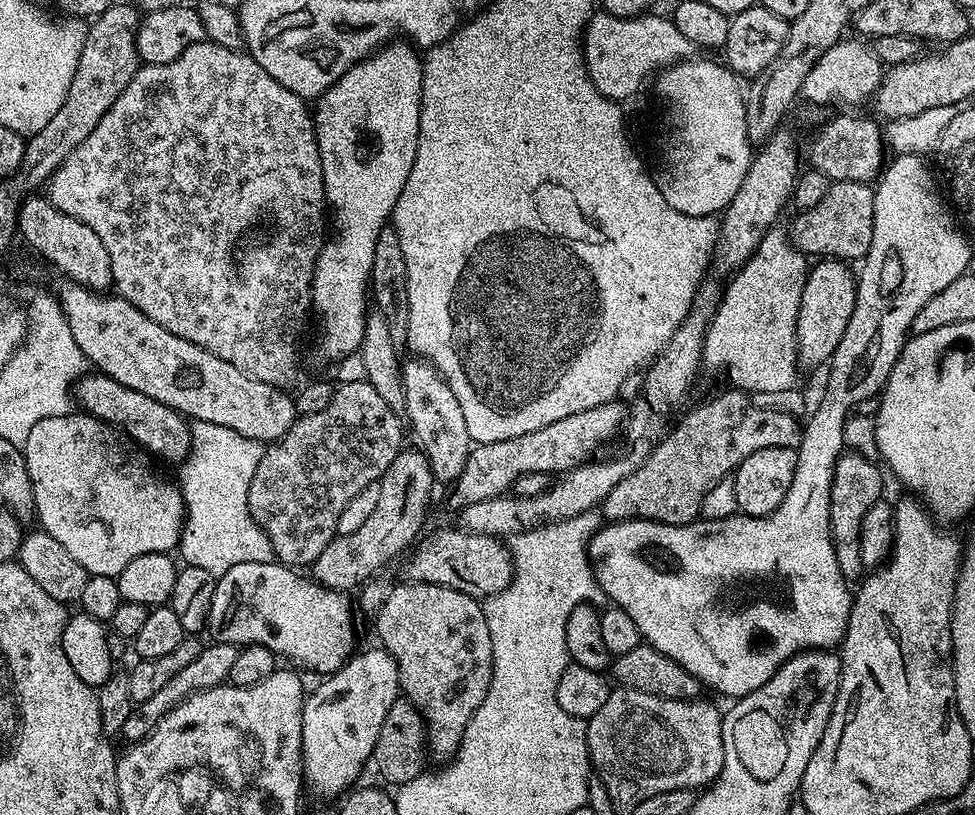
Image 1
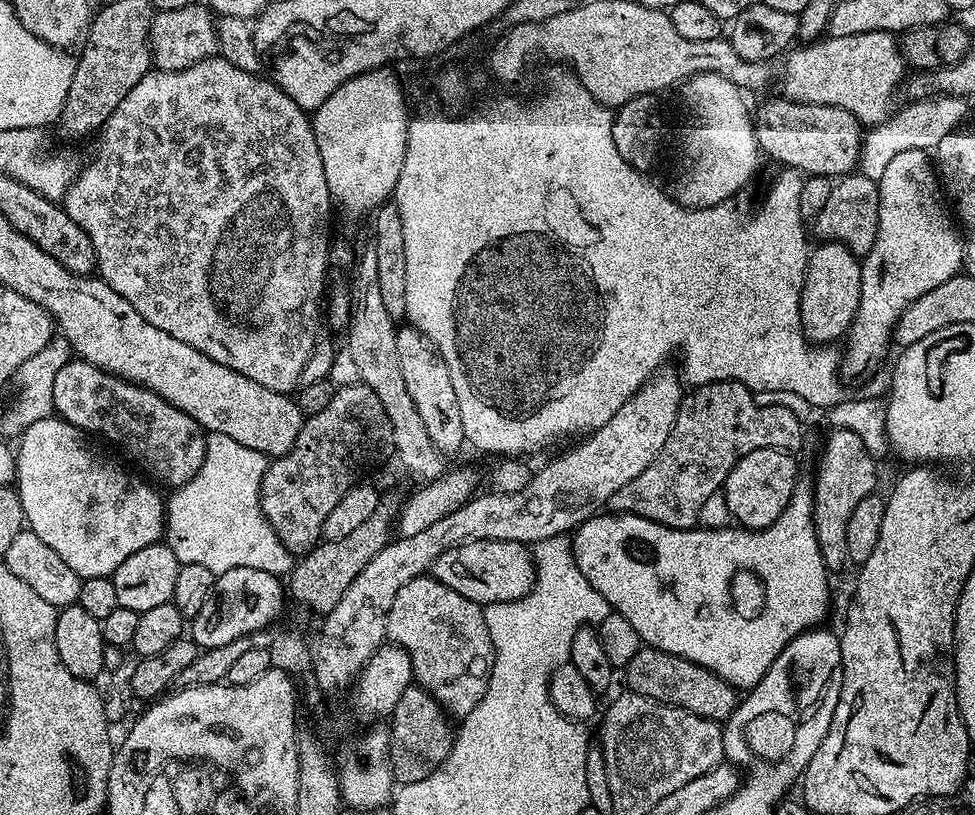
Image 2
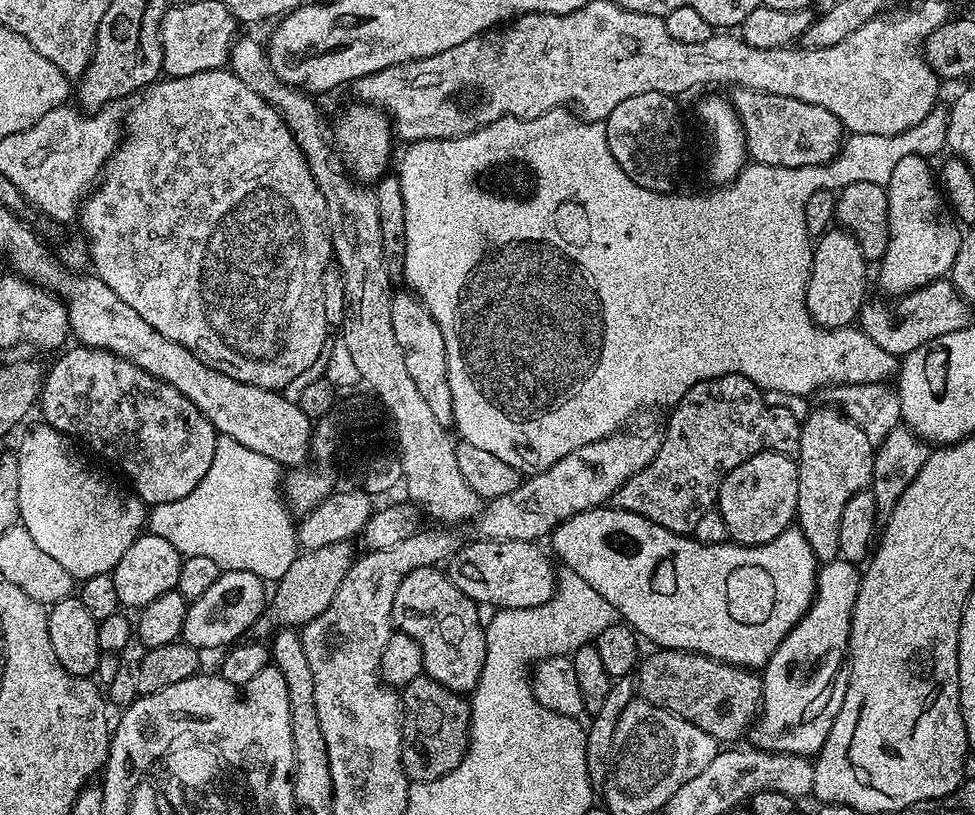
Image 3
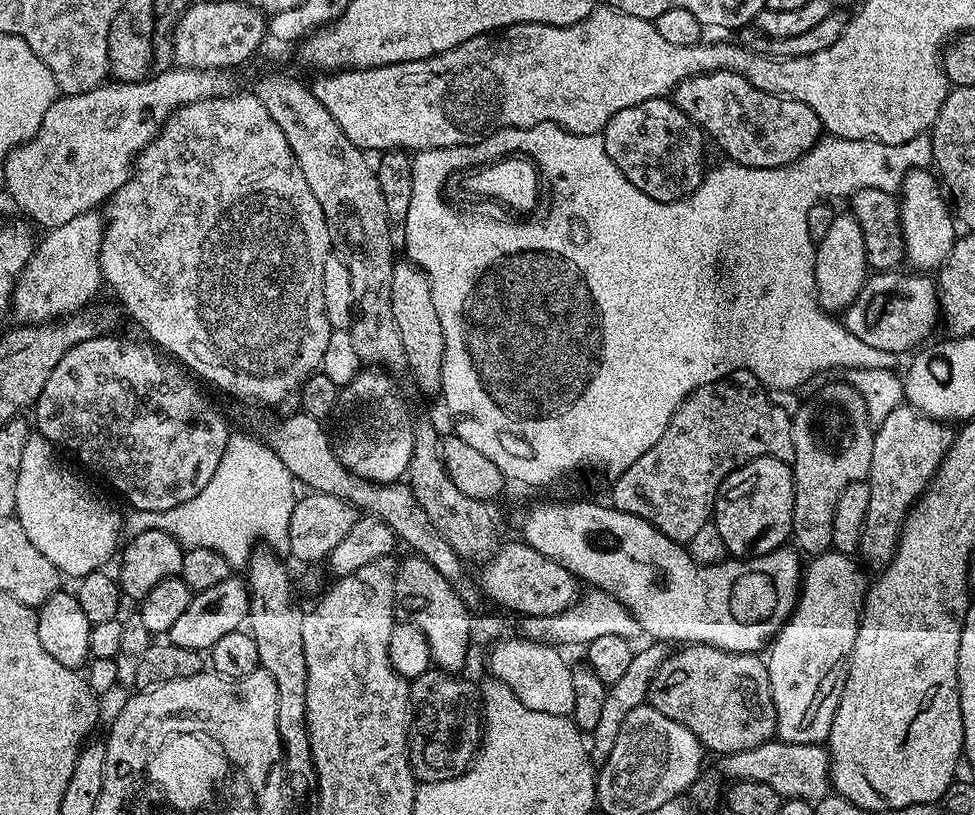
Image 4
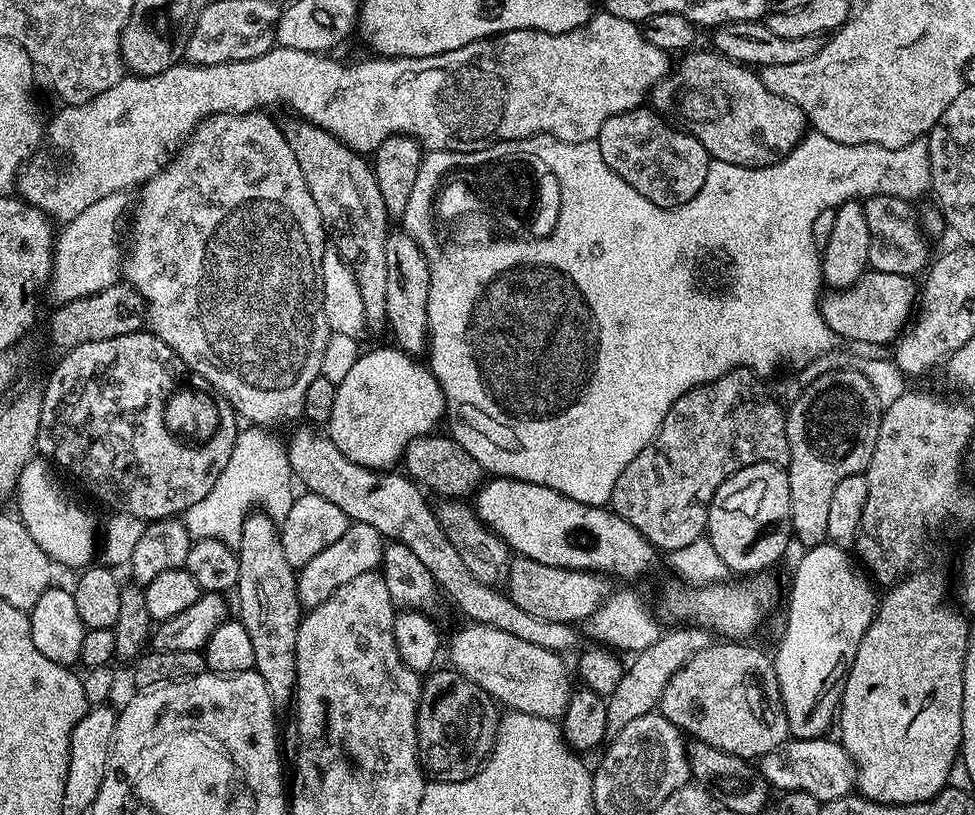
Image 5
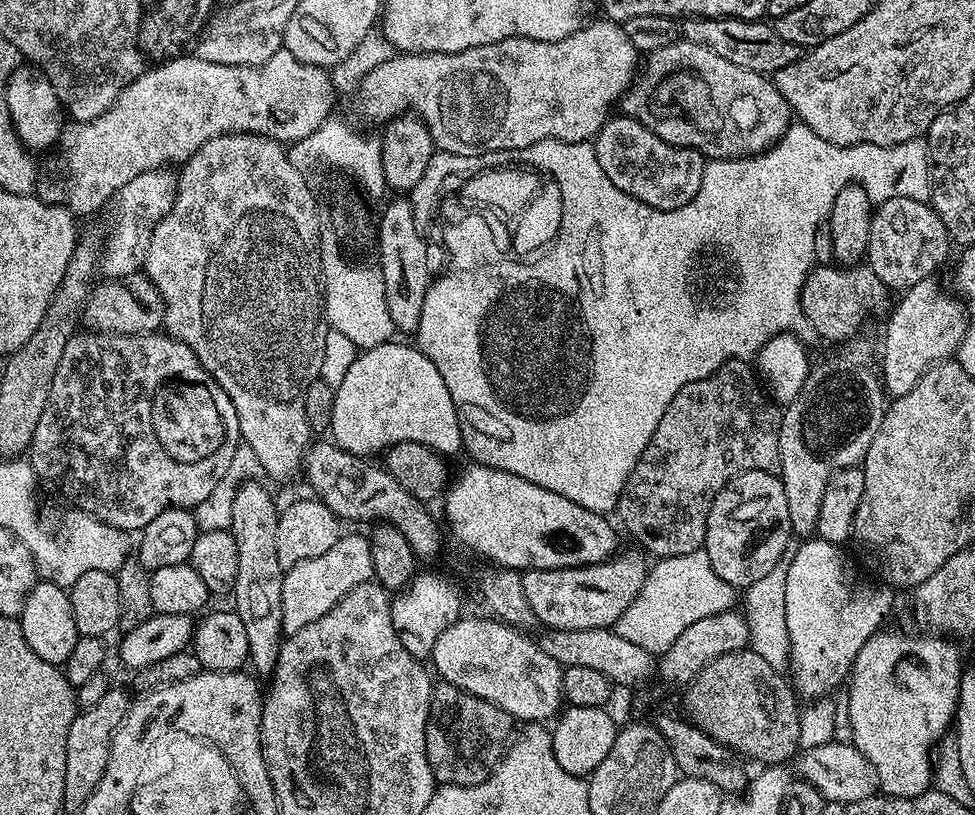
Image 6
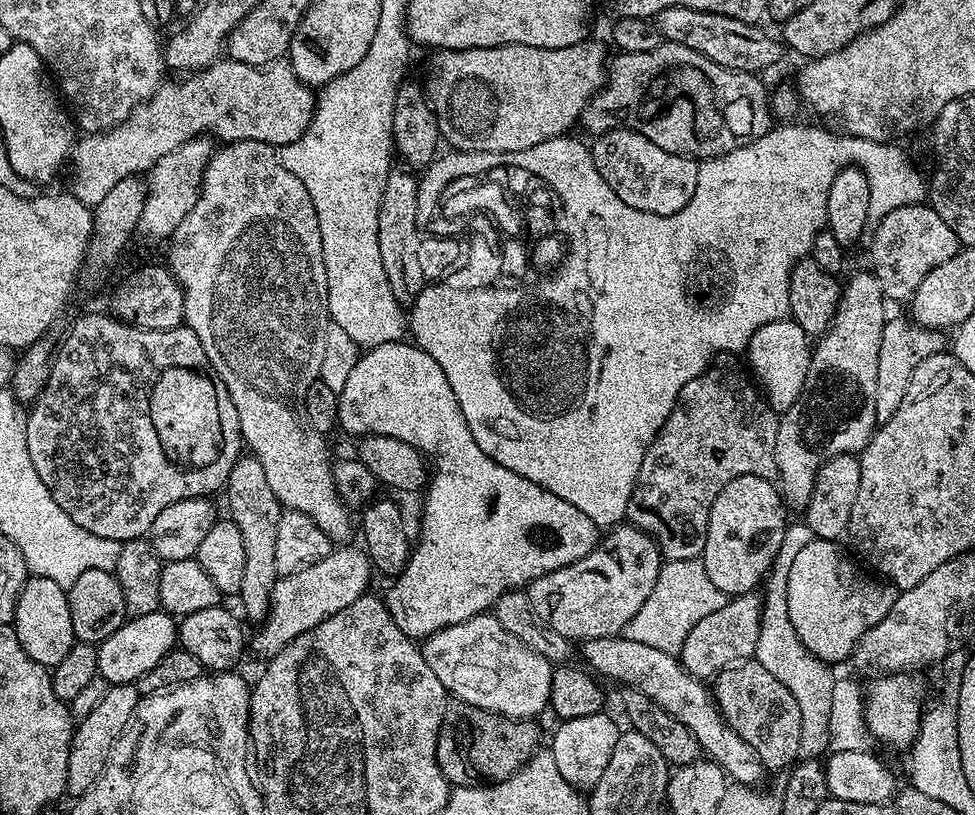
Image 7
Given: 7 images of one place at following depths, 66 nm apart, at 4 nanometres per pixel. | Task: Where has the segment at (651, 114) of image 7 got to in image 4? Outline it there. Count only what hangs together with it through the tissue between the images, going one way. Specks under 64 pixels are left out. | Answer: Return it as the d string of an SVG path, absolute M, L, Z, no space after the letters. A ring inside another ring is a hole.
M707 72L683 80L674 93L674 103L700 127L709 141L712 140L725 152L733 164L751 168L781 168L800 160L811 152L822 139L822 129L818 114L806 102L791 100L785 96L775 96L766 90L758 90L742 74L733 72Z

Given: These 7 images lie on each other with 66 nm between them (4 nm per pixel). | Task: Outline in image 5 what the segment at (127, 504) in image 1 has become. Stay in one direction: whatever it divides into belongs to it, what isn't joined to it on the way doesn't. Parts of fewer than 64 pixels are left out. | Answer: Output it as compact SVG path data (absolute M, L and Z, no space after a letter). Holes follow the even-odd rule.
M33 458L16 483L14 501L20 507L18 519L24 523L26 530L30 530L30 538L34 538L34 542L38 542L38 546L42 546L42 550L57 565L65 564L68 568L83 570L93 563L92 555L97 555L98 528L96 532L91 514L78 501L68 497L59 478L49 461Z

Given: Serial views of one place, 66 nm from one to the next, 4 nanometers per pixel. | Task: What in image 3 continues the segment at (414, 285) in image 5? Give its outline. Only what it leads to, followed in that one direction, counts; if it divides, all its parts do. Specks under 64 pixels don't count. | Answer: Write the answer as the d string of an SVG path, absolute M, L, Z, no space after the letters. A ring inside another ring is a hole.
M397 291L392 297L390 319L394 321L394 334L398 337L398 346L402 346L402 358L406 358L406 370L410 370L410 378L414 378L418 394L425 399L433 411L434 418L446 428L452 424L453 418L453 394L450 393L446 338L442 338L438 322L434 322L430 310L420 301L420 297L411 291L403 291Z

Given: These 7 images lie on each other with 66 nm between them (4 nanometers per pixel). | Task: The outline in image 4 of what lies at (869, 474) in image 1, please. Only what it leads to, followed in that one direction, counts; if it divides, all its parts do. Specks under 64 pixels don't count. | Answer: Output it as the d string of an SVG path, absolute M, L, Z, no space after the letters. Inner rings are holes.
M851 383L848 384L828 384L825 388L820 388L816 392L813 400L805 399L800 405L798 414L792 417L792 433L794 434L794 458L790 461L792 465L792 477L796 485L794 486L794 514L792 515L792 534L791 539L796 540L795 547L799 549L805 557L821 556L824 552L833 551L832 539L834 538L834 506L838 506L838 498L842 494L842 490L846 490L846 486L850 486L850 482L858 482L859 480L868 479L868 471L870 470L870 458L872 457L872 438L874 435L874 425L868 419L866 414L866 406L862 402L862 394L858 394L858 390Z

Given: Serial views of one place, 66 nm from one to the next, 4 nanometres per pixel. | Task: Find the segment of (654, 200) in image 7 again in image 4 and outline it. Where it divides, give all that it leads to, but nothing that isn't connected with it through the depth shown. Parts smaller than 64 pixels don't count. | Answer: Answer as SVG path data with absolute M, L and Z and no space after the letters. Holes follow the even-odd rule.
M659 96L618 110L618 114L606 122L602 135L610 162L614 162L642 194L658 202L669 204L684 200L695 194L704 180L706 137L671 99Z

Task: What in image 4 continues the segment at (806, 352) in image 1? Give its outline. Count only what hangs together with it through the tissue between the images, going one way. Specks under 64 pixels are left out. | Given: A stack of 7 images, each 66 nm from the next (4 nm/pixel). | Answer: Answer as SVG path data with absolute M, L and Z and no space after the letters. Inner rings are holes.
M837 214L826 238L816 244L814 278L816 297L828 314L843 314L851 304L861 299L864 282L870 275L866 258L866 242L862 238L862 226L850 214Z

